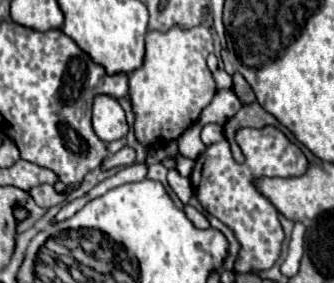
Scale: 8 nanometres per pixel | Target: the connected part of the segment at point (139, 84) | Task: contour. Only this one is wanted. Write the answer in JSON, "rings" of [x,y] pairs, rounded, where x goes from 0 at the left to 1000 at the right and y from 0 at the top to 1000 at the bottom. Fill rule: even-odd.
{"rings":[[[518,92],[500,113],[440,113],[428,226],[386,261],[386,339],[410,410],[404,473],[440,523],[530,495],[638,353],[656,311],[614,226],[632,184],[638,134],[614,92]]]}

